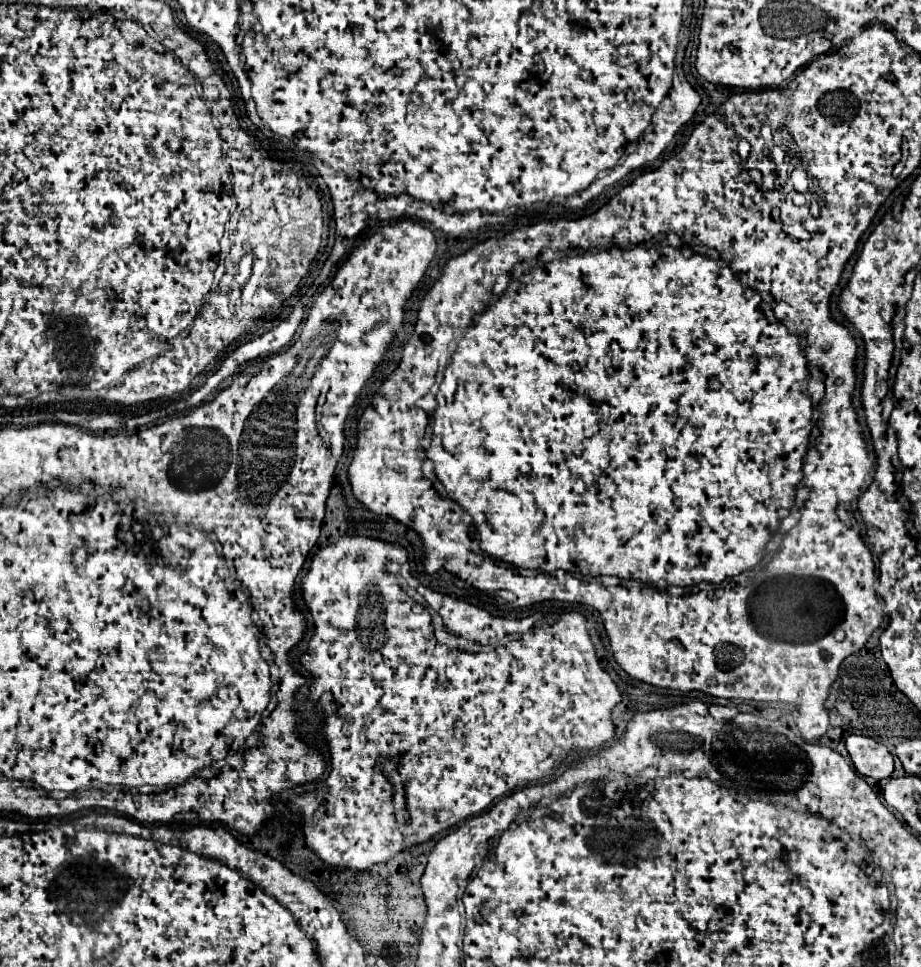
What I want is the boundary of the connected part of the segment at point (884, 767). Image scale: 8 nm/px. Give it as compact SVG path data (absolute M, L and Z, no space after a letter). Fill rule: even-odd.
M849 734L845 746L855 764L855 770L861 776L883 780L893 774L893 756L889 754L885 744L875 742L873 738L867 736Z

